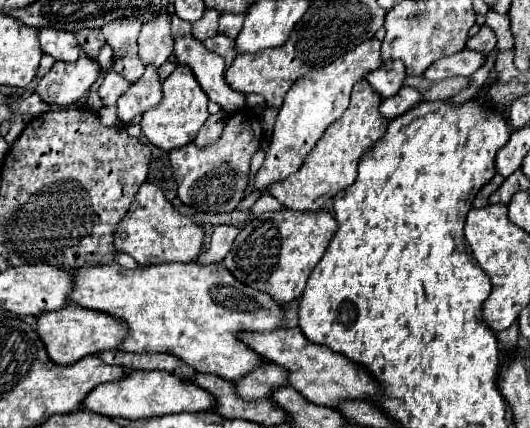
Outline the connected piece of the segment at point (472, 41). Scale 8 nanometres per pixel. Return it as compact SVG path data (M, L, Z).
M482 26L480 32L476 36L472 36L472 38L468 38L468 42L466 42L468 50L476 50L476 52L480 52L484 56L488 56L494 50L494 46L496 46L496 34L488 26Z

